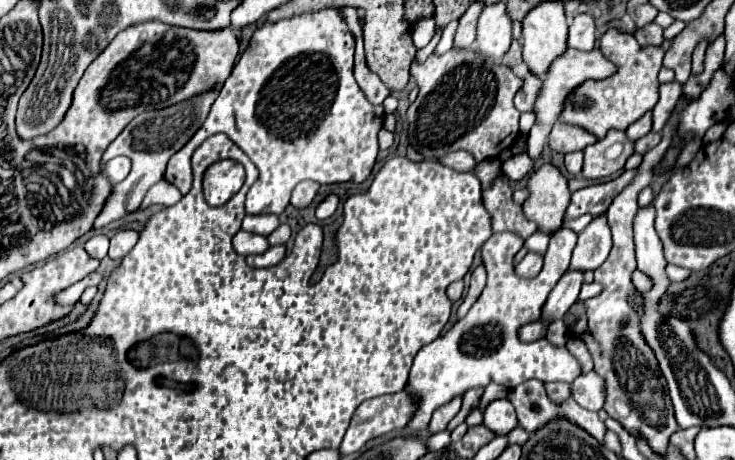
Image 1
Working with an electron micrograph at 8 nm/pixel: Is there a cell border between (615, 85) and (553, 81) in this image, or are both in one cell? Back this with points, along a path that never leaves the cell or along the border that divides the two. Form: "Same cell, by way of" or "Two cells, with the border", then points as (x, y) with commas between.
Two cells, with the border (562, 110), (567, 95), (572, 90), (575, 90), (575, 87), (588, 80), (603, 80), (615, 74), (615, 64), (605, 57)

